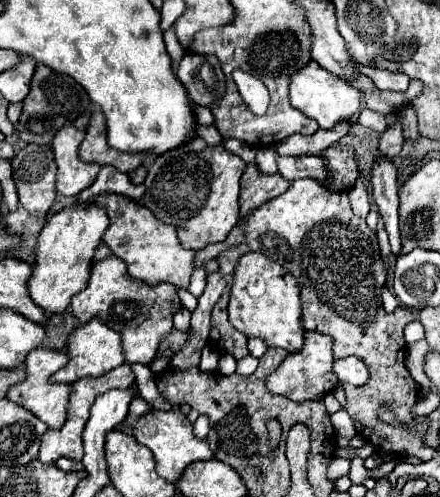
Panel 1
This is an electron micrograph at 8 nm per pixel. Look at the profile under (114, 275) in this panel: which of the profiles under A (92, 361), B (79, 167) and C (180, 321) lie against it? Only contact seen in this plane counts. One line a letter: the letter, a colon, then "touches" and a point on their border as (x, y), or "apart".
A: touches (109, 328)
B: apart
C: touches (173, 317)

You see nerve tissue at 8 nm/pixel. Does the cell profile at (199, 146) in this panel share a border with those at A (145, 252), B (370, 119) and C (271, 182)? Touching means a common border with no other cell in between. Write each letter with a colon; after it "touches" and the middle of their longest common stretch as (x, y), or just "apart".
A: touches (169, 224)
B: apart
C: touches (240, 192)

